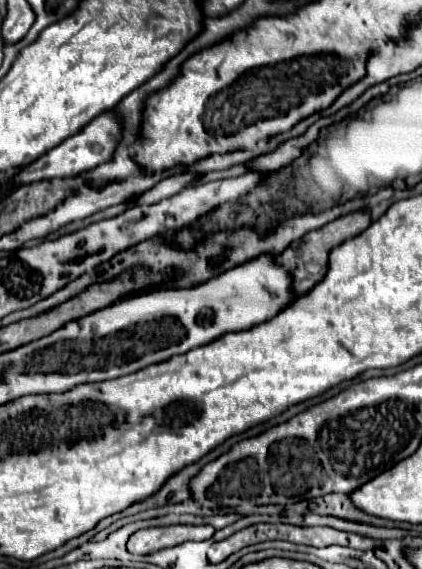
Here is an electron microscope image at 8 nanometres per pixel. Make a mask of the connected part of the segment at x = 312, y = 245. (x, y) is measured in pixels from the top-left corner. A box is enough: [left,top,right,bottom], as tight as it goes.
[278,211,372,297]

